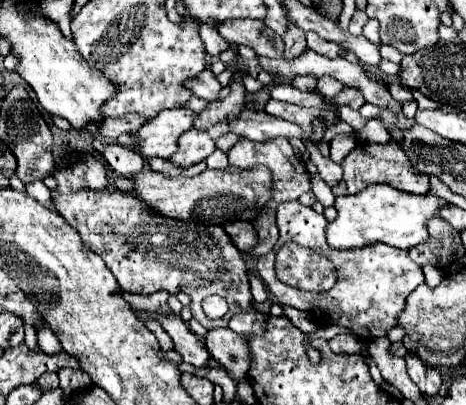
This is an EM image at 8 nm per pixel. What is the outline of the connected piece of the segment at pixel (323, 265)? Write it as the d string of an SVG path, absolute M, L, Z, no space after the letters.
M286 243L276 253L276 277L302 291L328 291L336 283L336 269L316 251Z

